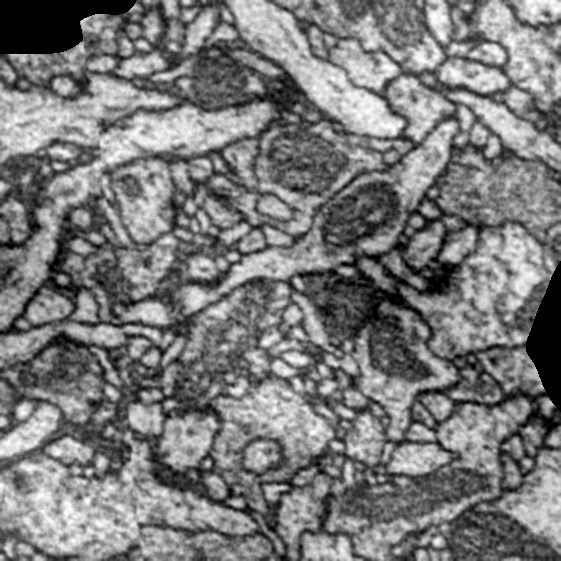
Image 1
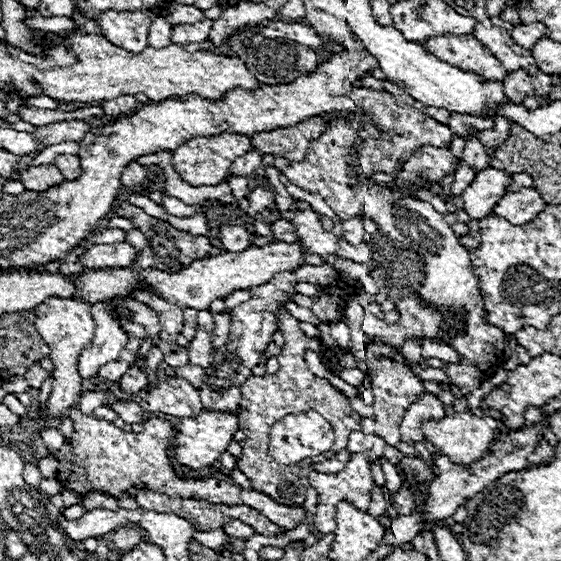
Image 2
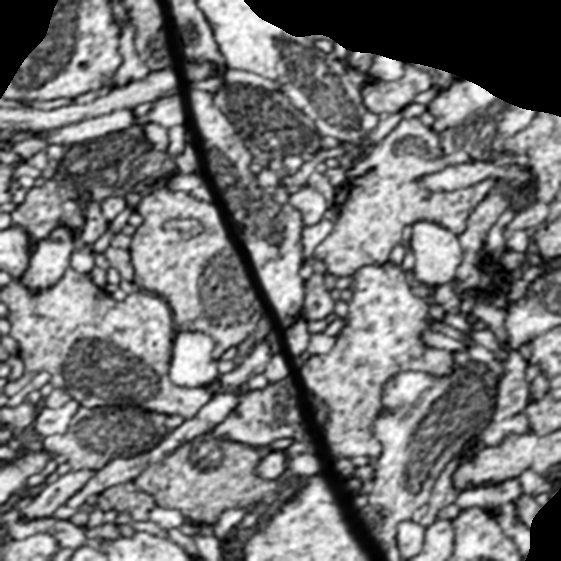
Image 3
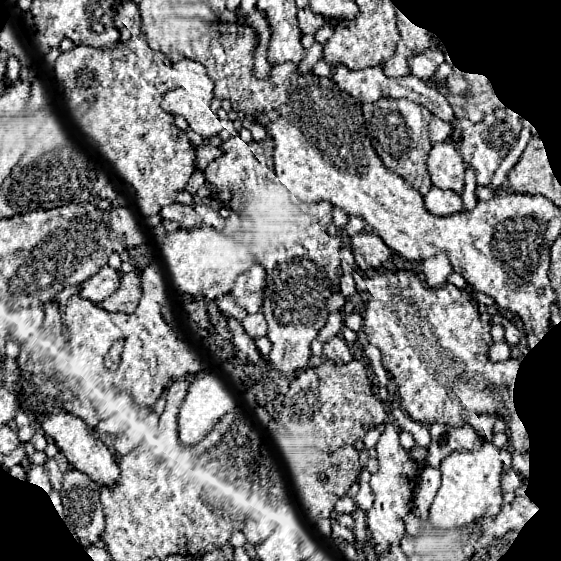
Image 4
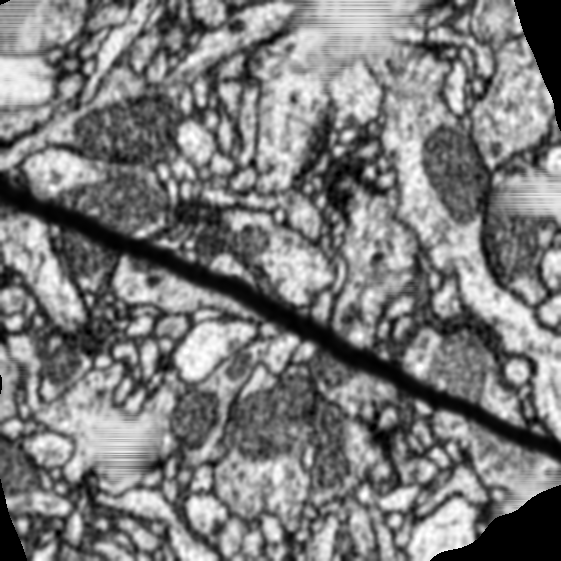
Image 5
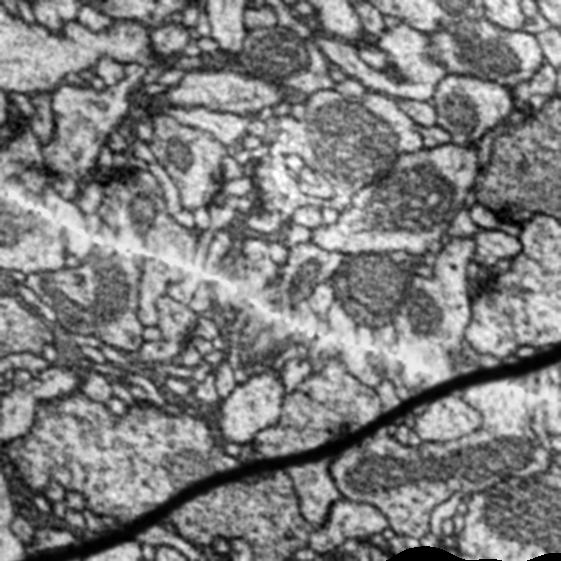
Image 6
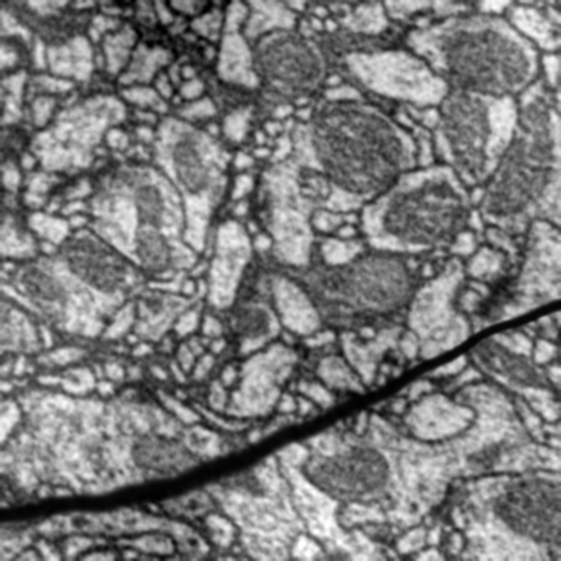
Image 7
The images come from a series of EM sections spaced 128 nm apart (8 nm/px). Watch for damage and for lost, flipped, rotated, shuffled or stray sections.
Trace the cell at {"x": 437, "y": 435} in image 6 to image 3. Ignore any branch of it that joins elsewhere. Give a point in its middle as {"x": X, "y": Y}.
{"x": 438, "y": 251}

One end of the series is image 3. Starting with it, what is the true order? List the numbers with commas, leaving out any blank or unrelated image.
3, 4, 5, 7, 6, 1, 2

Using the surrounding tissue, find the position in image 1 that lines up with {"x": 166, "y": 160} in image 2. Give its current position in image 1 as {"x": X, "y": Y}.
{"x": 113, "y": 188}

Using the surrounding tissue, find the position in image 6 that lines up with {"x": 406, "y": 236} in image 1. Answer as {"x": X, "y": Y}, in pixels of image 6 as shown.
{"x": 452, "y": 226}

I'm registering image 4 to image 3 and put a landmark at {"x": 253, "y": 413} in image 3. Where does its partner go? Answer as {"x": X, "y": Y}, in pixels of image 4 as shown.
{"x": 279, "y": 355}

